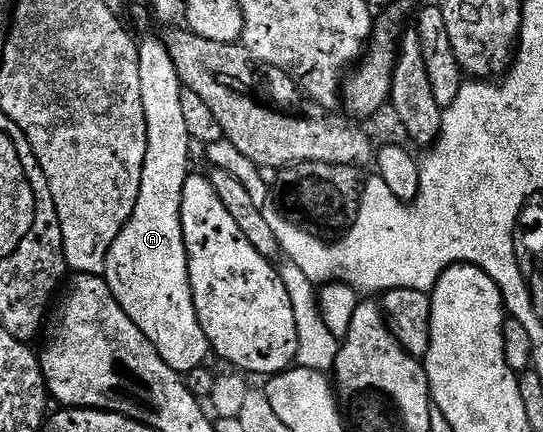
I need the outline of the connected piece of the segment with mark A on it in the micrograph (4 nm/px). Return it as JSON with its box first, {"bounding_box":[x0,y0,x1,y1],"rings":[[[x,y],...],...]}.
{"bounding_box":[104,37,212,376],"rings":[[[161,37],[141,39],[138,55],[140,56],[140,100],[144,100],[144,120],[148,124],[148,152],[144,156],[144,172],[140,180],[140,196],[136,200],[136,208],[108,252],[104,277],[112,288],[120,308],[124,308],[132,324],[136,324],[136,328],[140,328],[140,332],[144,332],[144,336],[152,340],[164,364],[171,366],[178,374],[189,376],[193,370],[198,370],[205,364],[206,357],[211,357],[212,351],[208,336],[200,324],[200,316],[196,312],[192,296],[184,228],[180,216],[184,184],[192,172],[190,166],[192,139],[180,105],[184,87],[176,72],[176,64],[172,64],[172,56],[168,56],[168,48]]]}

